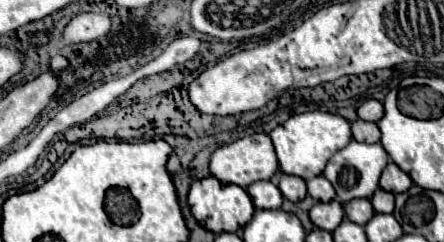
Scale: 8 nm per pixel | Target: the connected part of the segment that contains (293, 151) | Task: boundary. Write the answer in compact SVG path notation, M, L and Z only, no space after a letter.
M311 111L311 113L301 113L301 115L291 117L283 125L275 127L269 133L269 137L275 145L281 171L309 181L311 177L321 175L327 161L351 141L351 129L349 129L349 121L345 121L339 115Z

